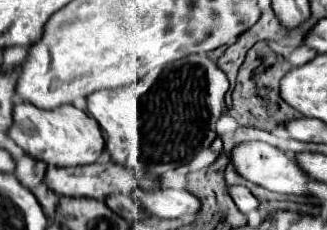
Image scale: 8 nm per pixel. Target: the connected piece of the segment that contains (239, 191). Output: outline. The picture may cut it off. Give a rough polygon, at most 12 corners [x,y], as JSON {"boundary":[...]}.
{"boundary":[[232,186],[228,192],[244,214],[258,206],[246,186]]}

